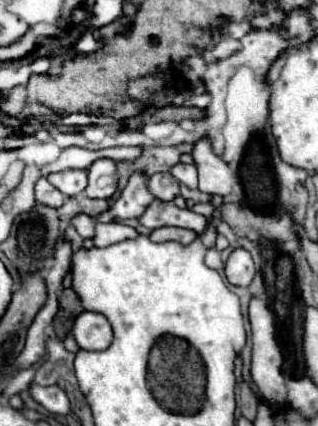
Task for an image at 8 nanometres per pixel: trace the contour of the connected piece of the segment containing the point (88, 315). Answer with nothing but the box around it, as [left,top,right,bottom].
[73,312,113,350]

